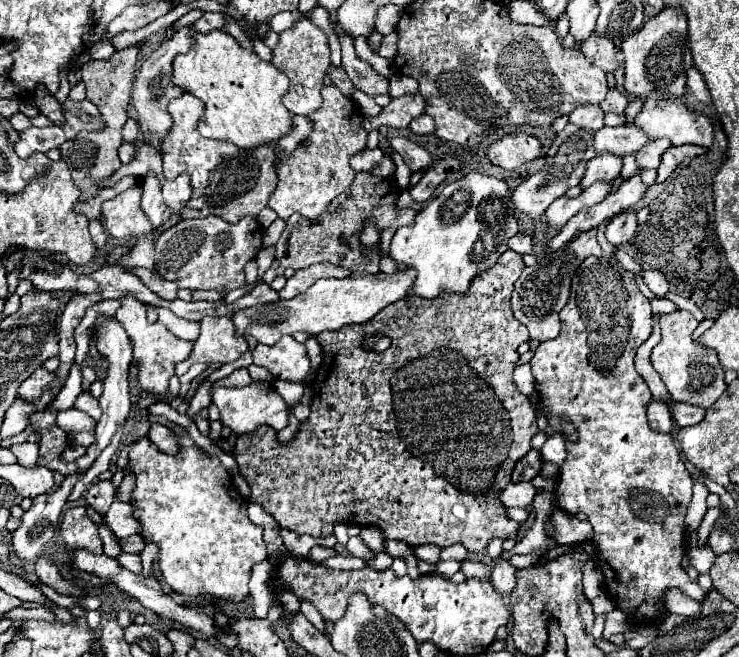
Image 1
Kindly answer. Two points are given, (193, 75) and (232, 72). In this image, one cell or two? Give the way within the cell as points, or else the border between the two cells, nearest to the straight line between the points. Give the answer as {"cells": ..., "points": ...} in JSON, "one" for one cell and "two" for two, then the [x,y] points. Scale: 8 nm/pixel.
{"cells":"one","points":[[212,77]]}

